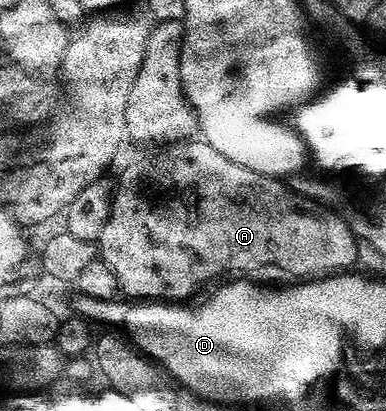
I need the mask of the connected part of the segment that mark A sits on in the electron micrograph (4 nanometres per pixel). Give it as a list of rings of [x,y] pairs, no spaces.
[[[204,140],[179,141],[166,145],[158,154],[129,166],[121,174],[121,179],[116,179],[113,192],[113,207],[111,216],[104,226],[99,239],[99,258],[106,262],[111,272],[117,274],[117,284],[122,295],[130,294],[133,300],[185,300],[185,297],[196,288],[200,282],[208,278],[217,278],[220,274],[225,276],[257,276],[270,266],[277,274],[286,274],[289,280],[308,279],[310,276],[332,276],[338,272],[345,272],[349,266],[359,258],[359,239],[344,218],[334,214],[332,210],[324,207],[319,202],[298,194],[292,186],[275,178],[268,178],[265,174],[251,172],[251,168],[243,168],[243,164],[235,164],[235,160],[227,160],[223,152],[215,152]]]

